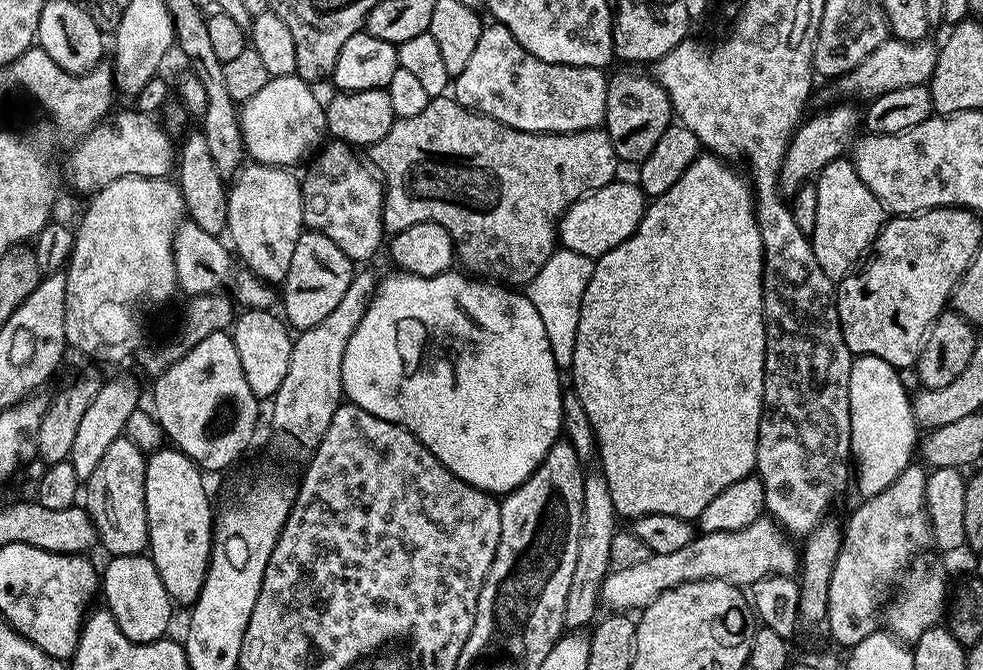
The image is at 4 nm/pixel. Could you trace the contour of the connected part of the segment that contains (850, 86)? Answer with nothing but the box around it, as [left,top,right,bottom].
[835,38,938,102]

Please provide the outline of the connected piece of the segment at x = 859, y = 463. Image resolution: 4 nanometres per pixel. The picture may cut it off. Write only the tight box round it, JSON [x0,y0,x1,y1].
[850,356,918,498]

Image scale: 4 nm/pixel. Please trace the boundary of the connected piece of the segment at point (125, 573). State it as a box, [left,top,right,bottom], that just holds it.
[102,555,174,644]

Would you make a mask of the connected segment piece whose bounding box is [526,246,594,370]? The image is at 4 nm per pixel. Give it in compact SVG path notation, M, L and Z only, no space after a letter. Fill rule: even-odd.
M560 246L553 252L546 266L542 266L534 279L526 285L528 300L534 306L534 310L538 310L542 326L546 326L546 338L550 340L554 362L561 370L571 369L572 366L574 346L578 338L578 318L584 309L582 298L592 277L593 263L593 257Z

